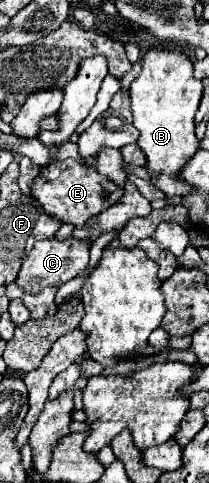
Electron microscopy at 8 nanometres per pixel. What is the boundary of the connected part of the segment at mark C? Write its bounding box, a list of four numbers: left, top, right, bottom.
[17,238,89,294]

